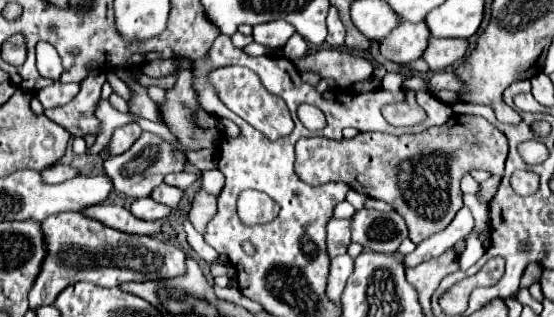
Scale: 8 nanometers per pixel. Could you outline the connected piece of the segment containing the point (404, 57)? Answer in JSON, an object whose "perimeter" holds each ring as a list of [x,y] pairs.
{"perimeter":[[[401,22],[389,36],[385,36],[381,44],[381,54],[397,64],[407,64],[423,56],[429,40],[429,30],[425,22],[411,24]]]}

